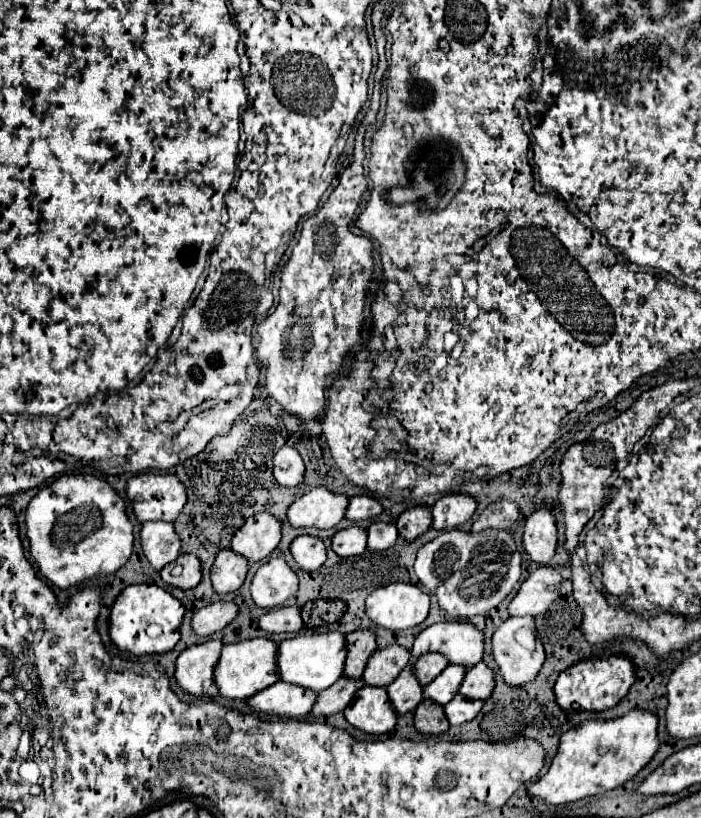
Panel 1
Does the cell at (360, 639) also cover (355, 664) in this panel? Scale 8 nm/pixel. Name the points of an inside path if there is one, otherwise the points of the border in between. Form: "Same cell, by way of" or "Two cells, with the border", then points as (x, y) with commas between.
Same cell, by way of (357, 652)

